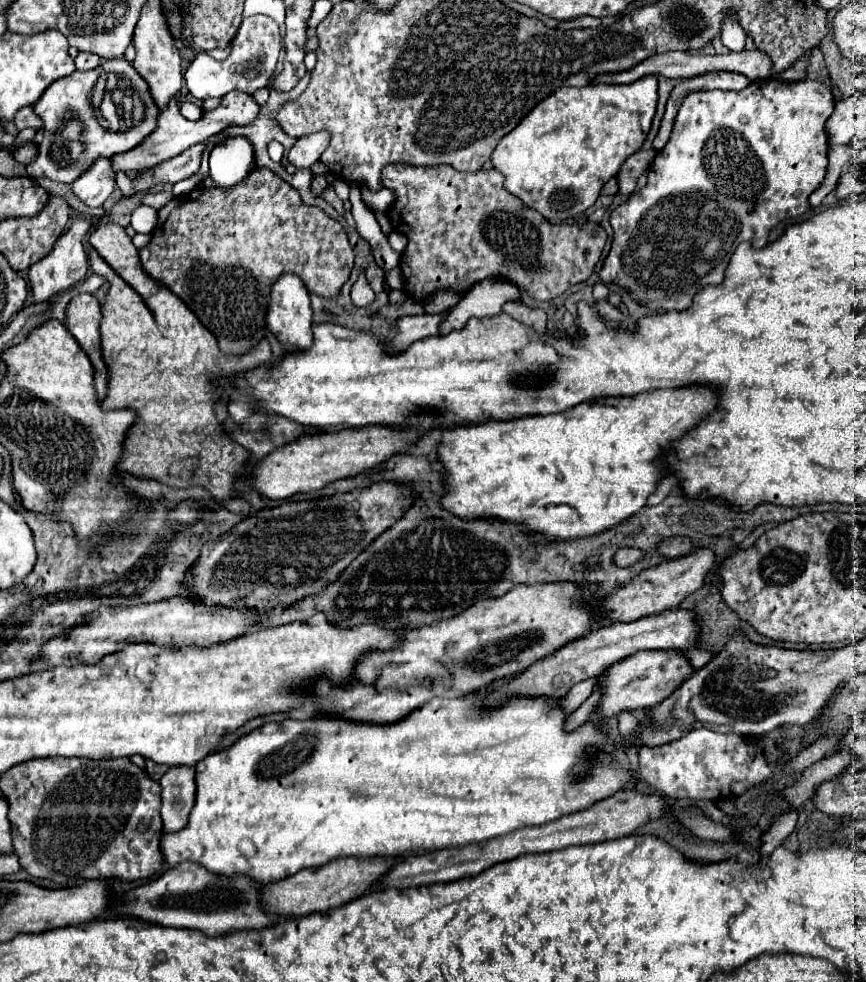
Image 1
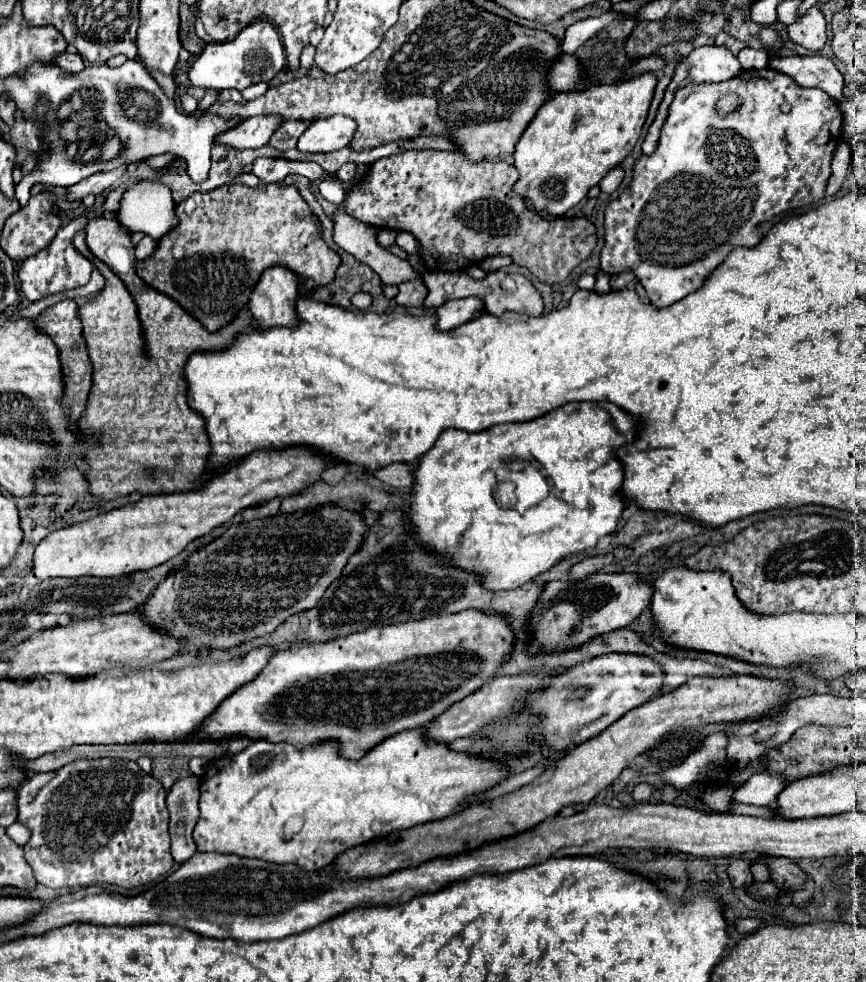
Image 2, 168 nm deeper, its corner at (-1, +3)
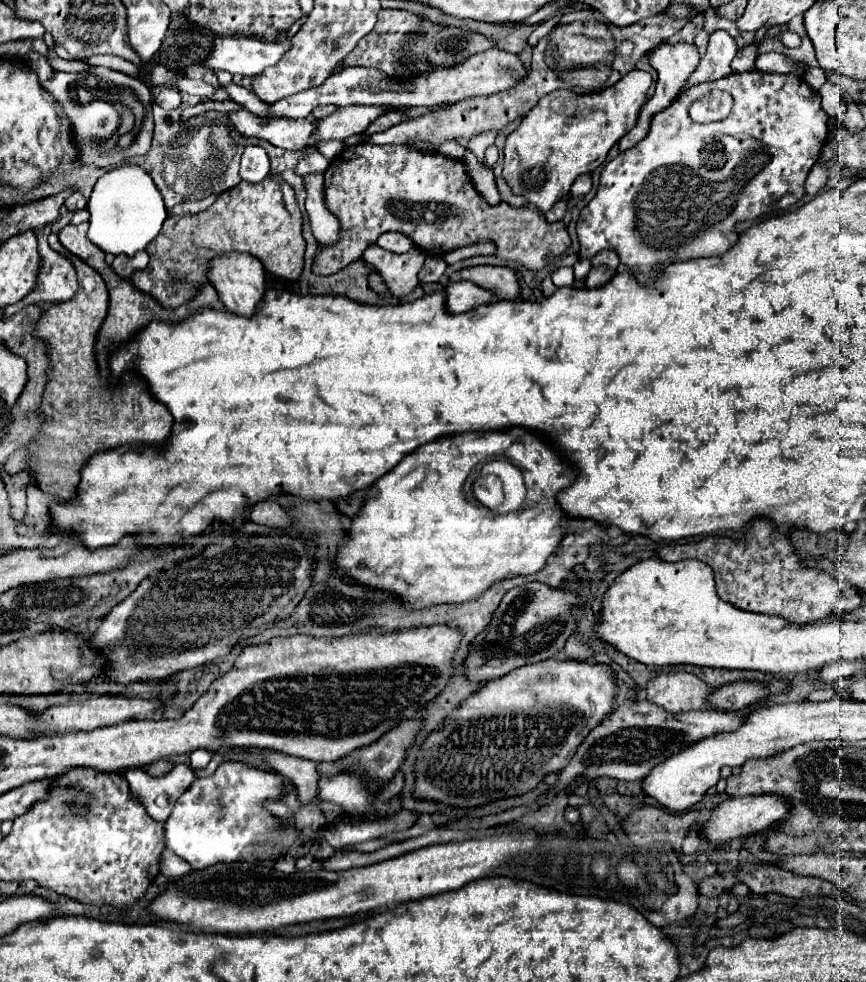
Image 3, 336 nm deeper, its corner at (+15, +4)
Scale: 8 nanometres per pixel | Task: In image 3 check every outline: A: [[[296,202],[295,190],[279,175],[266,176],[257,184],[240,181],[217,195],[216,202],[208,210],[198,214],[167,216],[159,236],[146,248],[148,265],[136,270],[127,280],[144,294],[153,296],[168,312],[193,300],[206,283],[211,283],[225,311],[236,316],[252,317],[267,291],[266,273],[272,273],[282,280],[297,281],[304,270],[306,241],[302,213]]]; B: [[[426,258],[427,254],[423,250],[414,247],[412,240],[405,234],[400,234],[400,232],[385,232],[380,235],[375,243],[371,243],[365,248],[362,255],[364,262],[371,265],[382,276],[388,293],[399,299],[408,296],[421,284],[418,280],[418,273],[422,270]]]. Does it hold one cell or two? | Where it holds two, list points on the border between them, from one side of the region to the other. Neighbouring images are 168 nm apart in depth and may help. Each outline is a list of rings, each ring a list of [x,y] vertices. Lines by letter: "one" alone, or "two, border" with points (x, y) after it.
A: two, border (267, 272), (254, 256), (232, 251), (219, 254), (211, 262), (208, 271), (209, 282)
B: two, border (374, 243), (396, 253), (403, 253), (415, 247)

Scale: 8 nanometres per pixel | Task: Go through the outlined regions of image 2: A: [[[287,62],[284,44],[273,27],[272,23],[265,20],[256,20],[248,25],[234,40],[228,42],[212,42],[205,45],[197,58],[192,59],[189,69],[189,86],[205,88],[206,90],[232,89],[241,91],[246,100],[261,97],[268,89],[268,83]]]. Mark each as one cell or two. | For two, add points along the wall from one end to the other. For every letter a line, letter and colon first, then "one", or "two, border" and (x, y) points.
A: two, border (267, 83), (265, 81), (253, 82), (240, 90)

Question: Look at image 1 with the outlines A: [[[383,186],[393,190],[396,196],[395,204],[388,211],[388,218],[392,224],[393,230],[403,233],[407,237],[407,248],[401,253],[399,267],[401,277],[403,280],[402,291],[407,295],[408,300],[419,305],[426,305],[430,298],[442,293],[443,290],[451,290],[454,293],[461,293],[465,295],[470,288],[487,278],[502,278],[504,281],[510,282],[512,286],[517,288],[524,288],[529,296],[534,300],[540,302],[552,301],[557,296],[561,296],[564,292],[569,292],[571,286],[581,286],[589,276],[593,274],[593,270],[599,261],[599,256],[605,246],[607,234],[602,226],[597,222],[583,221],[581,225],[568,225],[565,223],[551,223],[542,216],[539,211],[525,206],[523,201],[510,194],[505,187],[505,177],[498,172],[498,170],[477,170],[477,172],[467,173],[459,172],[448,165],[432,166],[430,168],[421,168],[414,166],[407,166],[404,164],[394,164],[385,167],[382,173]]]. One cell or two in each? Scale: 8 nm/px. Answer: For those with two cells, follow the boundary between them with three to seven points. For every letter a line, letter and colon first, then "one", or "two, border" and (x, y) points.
A: one

